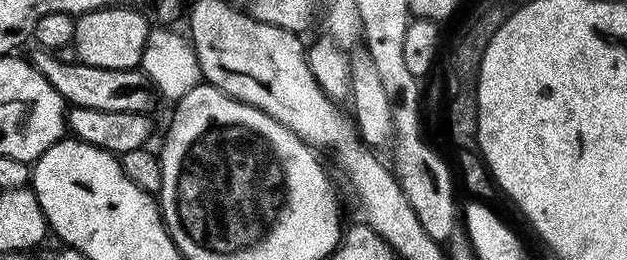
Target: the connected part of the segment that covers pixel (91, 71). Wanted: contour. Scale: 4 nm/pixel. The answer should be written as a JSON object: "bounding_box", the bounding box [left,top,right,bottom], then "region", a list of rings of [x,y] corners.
{"bounding_box":[31,49,154,113],"region":[[[37,49],[31,55],[33,67],[65,98],[73,107],[103,109],[110,113],[148,112],[153,103],[154,92],[141,69],[99,69],[99,65],[87,65],[80,61],[63,61],[52,50]]]}

